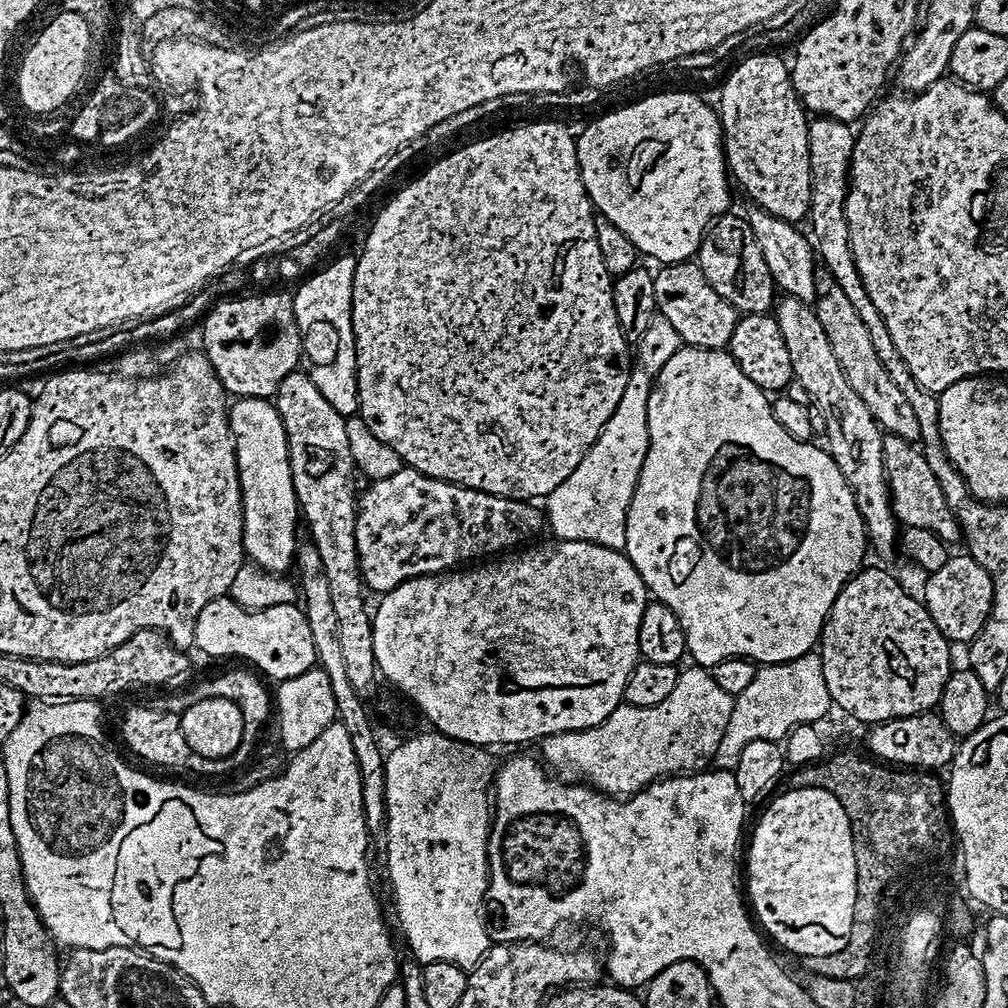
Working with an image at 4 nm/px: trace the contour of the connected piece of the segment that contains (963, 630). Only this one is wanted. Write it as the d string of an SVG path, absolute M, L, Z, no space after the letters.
M952 554L945 564L938 566L938 570L927 573L926 579L922 603L934 626L938 626L949 642L971 642L982 630L991 612L994 586L990 582L990 574L986 574L986 570L982 570L972 556Z

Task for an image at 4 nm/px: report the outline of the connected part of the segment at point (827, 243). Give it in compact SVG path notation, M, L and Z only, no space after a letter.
M812 118L808 122L808 149L810 150L810 174L812 175L812 197L808 207L807 219L812 220L811 239L819 259L828 263L827 275L842 286L842 294L850 298L850 306L858 310L858 318L862 322L873 324L878 310L874 302L870 302L870 294L866 294L866 286L858 274L858 266L854 262L850 230L846 220L846 194L848 178L852 171L852 155L856 149L857 133L852 132L853 125L843 120L831 118Z

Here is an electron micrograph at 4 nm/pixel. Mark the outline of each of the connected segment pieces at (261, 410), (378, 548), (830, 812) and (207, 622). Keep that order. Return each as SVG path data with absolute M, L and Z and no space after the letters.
M242 396L231 401L228 409L228 424L232 428L232 439L236 442L236 465L240 475L240 497L244 503L244 550L247 559L256 567L264 569L266 572L275 572L277 574L287 573L287 568L291 569L294 564L298 537L296 538L296 520L298 524L298 505L296 502L296 491L292 485L292 471L288 465L288 443L284 437L284 427L280 421L280 415L276 413L275 403L269 402L264 398L254 396Z
M402 466L398 474L390 474L390 478L371 481L367 486L369 488L365 490L364 497L359 497L356 510L356 553L360 559L361 581L371 591L373 588L376 594L394 590L415 576L431 576L481 558L507 553L528 542L523 540L538 535L540 527L543 529L546 524L545 513L541 509L539 512L535 503L464 488L449 480L436 480L433 476L424 476L416 468L407 466Z
M788 788L761 814L748 848L746 892L759 927L786 951L797 952L803 958L823 958L836 956L846 946L854 922L856 865L850 818L846 818L846 810L834 794L825 788Z
M231 598L215 600L202 606L202 614L198 614L195 647L200 647L208 656L241 656L249 660L244 662L265 677L273 676L276 682L289 680L317 663L305 609L296 607L295 603L291 603L250 612L235 604Z

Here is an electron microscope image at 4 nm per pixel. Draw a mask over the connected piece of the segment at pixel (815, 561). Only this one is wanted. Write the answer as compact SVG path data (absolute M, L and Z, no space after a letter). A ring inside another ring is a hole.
M681 346L656 376L648 399L648 449L628 507L623 551L638 570L649 593L659 603L670 606L678 622L682 622L687 655L693 656L697 665L711 666L731 656L743 656L745 660L760 666L781 664L813 651L824 630L828 612L834 606L834 598L838 598L844 583L865 563L866 533L856 499L831 452L821 445L820 448L816 442L795 440L786 434L786 430L782 430L782 426L778 426L778 418L774 418L772 405L764 389L742 374L727 351Z

